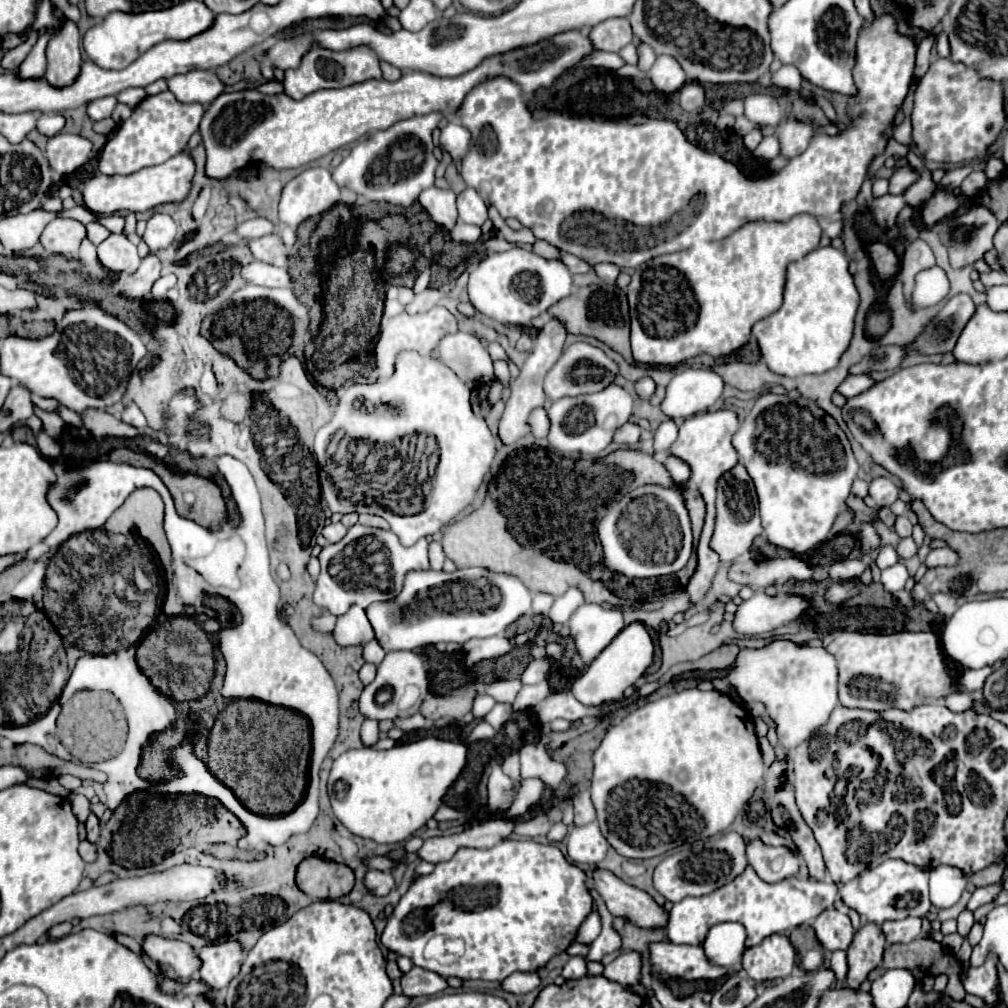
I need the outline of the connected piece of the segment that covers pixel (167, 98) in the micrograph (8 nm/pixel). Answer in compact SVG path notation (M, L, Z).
M170 91L146 97L102 147L98 155L98 171L102 175L130 175L142 167L158 165L174 157L174 153L180 153L186 147L190 135L198 131L202 111L202 105L182 105Z

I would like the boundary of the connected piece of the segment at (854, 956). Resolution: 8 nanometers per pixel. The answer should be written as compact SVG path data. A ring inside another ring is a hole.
M862 925L854 935L848 949L848 979L846 985L858 989L858 985L868 977L872 969L882 963L884 937L878 925Z

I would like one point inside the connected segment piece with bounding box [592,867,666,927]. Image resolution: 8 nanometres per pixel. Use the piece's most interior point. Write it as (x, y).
(623, 900)

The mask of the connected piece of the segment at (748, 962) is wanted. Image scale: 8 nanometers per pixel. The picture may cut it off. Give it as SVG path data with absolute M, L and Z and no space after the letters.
M774 933L760 945L746 949L742 957L742 967L754 981L762 981L762 977L770 977L770 981L784 979L792 973L794 965L796 949L790 939L780 933Z

